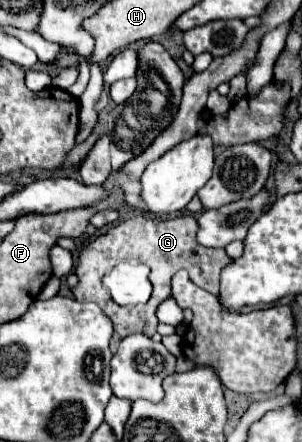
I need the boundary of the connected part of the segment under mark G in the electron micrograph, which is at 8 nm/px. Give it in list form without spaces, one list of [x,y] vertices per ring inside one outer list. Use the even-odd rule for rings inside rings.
[[[142,214],[122,220],[116,226],[112,226],[106,234],[90,240],[78,256],[78,264],[74,268],[74,274],[78,276],[78,284],[72,288],[72,294],[80,302],[96,302],[106,316],[110,316],[114,324],[114,336],[110,342],[110,348],[114,350],[118,342],[130,334],[156,334],[156,308],[162,300],[170,296],[170,280],[180,270],[186,268],[192,281],[201,288],[218,296],[220,286],[220,272],[224,266],[232,262],[232,258],[226,254],[224,248],[204,248],[196,242],[196,230],[198,224],[192,216],[176,216],[176,218],[146,218]],[[116,265],[129,265],[134,269],[148,267],[150,269],[149,280],[152,284],[151,296],[140,308],[134,306],[118,306],[104,283],[104,276],[111,273]]]

